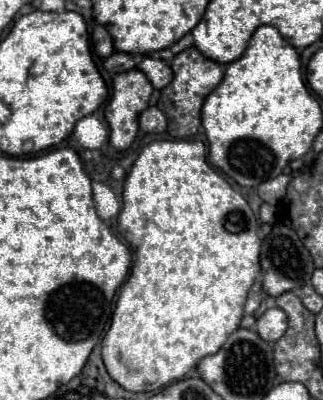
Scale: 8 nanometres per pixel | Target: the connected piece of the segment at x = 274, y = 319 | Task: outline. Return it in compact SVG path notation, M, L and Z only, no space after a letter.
M269 308L259 320L257 320L257 334L265 342L277 342L287 330L287 316L281 308Z

